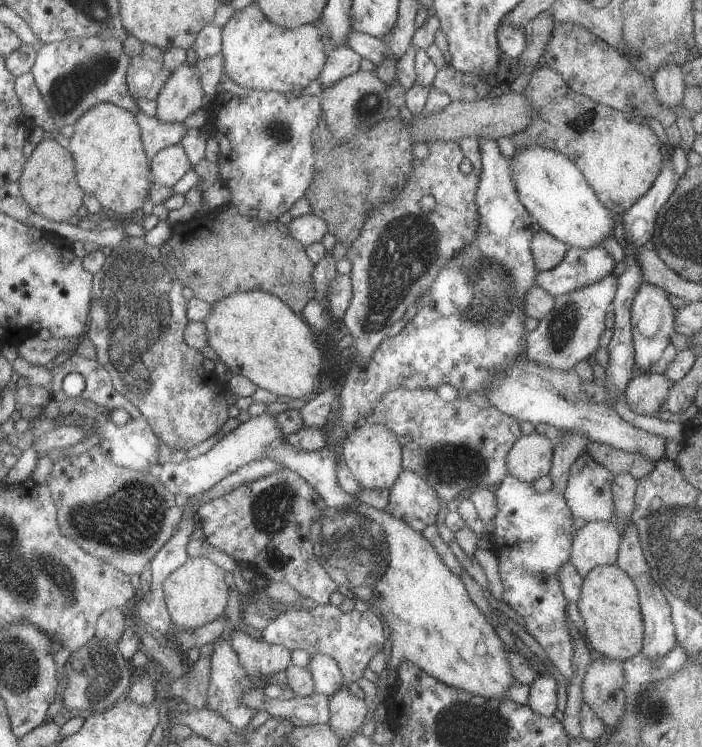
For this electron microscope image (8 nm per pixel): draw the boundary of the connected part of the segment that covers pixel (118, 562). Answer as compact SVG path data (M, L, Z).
M101 444L93 446L91 449L88 449L78 455L75 454L66 454L60 456L55 463L51 466L51 473L47 480L47 486L52 488L53 498L56 502L58 512L59 512L59 522L60 527L62 528L63 534L65 536L77 541L84 549L86 553L92 554L97 558L100 558L102 561L108 562L122 570L128 575L141 574L148 570L151 565L154 556L157 556L157 553L176 535L178 528L180 527L180 522L184 518L184 510L182 507L175 502L175 495L173 494L166 486L163 484L163 481L160 477L155 477L149 471L136 471L130 469L129 467L125 468L117 463L114 463L103 450Z

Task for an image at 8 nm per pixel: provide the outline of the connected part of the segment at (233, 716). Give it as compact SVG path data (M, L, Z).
M222 637L217 639L212 657L212 679L208 692L208 703L213 710L220 712L231 724L234 724L238 729L245 729L251 725L251 720L255 718L257 711L252 709L246 702L246 695L255 689L263 689L269 684L275 683L275 676L261 677L256 679L252 677L244 664L240 661L240 656L236 649L233 648L231 640L224 640Z

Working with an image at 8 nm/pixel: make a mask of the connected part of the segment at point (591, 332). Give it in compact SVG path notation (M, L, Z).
M611 272L591 284L555 295L553 308L537 321L534 330L525 334L526 358L541 367L558 371L573 369L577 361L587 360L598 348L601 333L605 330L605 312L612 308L611 301L617 285L618 278Z

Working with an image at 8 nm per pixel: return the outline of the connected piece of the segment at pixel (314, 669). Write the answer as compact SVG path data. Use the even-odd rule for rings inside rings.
M323 653L312 655L310 671L316 680L318 692L326 694L328 697L347 684L339 663L331 655Z

